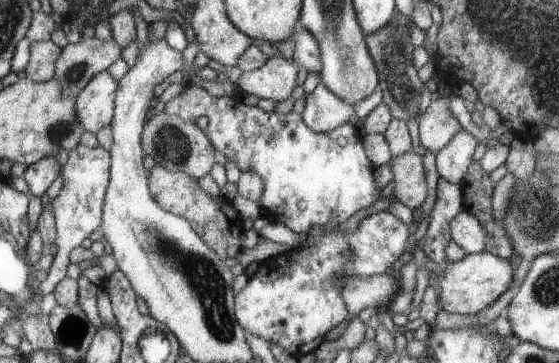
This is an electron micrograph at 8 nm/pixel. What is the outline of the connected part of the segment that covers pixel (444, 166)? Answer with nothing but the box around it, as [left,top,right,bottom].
[436,129,478,185]

